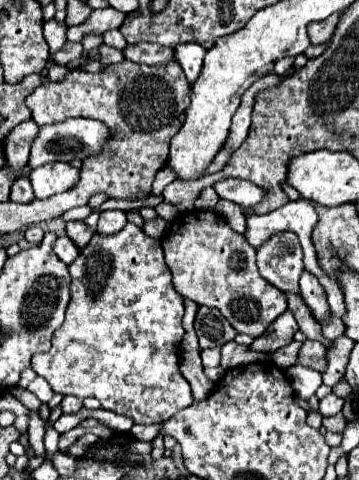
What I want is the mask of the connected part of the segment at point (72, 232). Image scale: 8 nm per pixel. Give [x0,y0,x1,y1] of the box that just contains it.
[66,221,94,249]

